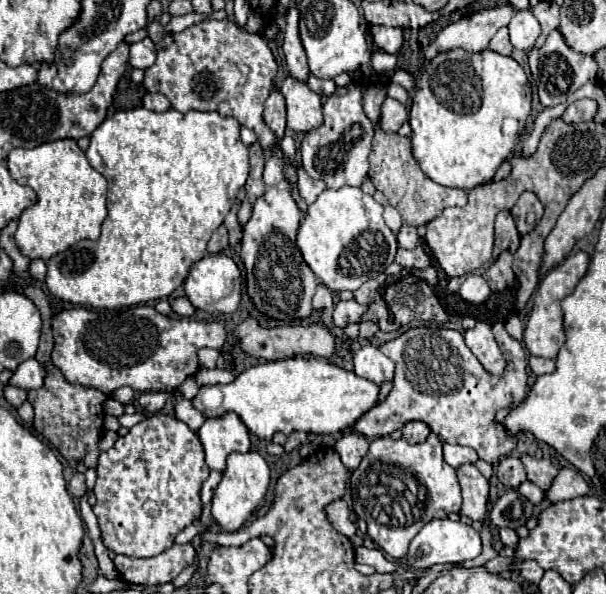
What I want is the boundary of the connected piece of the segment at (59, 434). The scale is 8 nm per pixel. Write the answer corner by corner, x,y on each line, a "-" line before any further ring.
25,286
25,288
19,288
19,292
27,294
27,298
31,298
35,302
35,306
39,308
41,318
43,318
43,334
45,334
45,336
41,336
39,350
35,354
35,360
45,368
45,384
43,384
43,388
29,392
29,402
35,408
33,428
39,430
39,434
43,434
73,468
77,466
77,462
85,462
85,466
95,466
100,454
97,442
99,442
99,436
103,430
103,408
101,406
107,396
95,388
69,384
63,378
63,374
51,364
51,350
53,350
51,318
53,318
53,314
49,308
49,300
41,288

